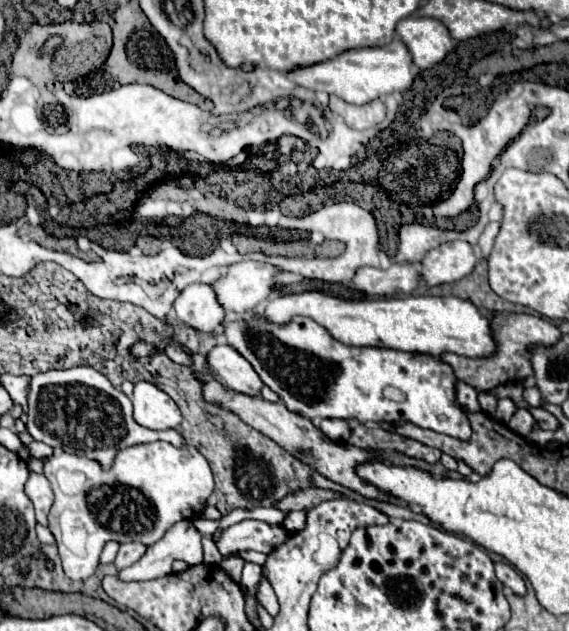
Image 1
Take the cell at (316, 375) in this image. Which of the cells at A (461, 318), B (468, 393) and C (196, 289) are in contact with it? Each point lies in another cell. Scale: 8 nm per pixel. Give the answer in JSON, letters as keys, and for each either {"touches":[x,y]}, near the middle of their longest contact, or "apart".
{"A":{"touches":[341,341]},"B":{"touches":[456,397]},"C":{"touches":[221,322]}}

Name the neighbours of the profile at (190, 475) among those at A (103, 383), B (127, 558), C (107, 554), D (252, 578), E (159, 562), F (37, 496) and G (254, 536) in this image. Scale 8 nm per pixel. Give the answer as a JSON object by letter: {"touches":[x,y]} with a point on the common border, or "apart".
{"A":{"touches":[118,452]},"B":{"touches":[135,541]},"C":{"touches":[103,547]},"D":"apart","E":{"touches":[168,529]},"F":{"touches":[53,497]},"G":"apart"}

